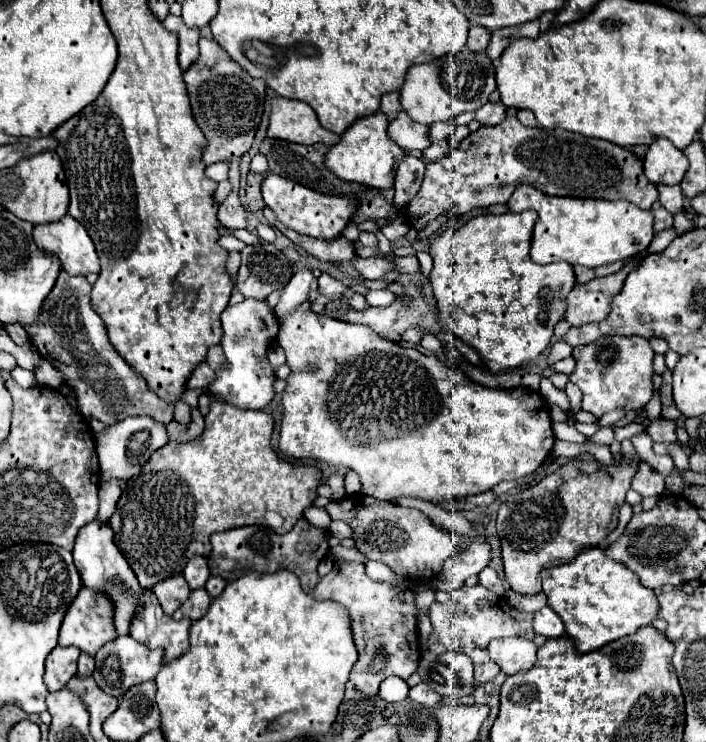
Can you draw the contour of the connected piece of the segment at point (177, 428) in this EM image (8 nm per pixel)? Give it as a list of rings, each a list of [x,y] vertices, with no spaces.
[[[197,408],[191,412],[191,416],[193,416],[193,420],[191,420],[191,424],[187,424],[187,426],[181,426],[181,424],[177,424],[177,422],[169,422],[169,424],[167,424],[167,434],[169,434],[169,440],[171,440],[171,442],[185,444],[185,442],[191,442],[191,440],[195,440],[195,438],[201,436],[201,432],[203,432],[203,428],[205,428],[203,416],[201,416],[201,412],[199,412]]]

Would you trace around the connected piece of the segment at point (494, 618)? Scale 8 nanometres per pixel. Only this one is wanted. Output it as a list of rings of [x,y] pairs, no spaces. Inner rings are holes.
[[[481,584],[461,586],[453,594],[449,594],[449,600],[443,604],[445,612],[451,618],[447,648],[465,652],[467,656],[471,656],[473,666],[475,666],[475,686],[481,686],[493,680],[501,672],[501,668],[489,658],[489,652],[487,652],[487,646],[493,638],[503,638],[503,636],[533,638],[535,636],[533,634],[533,614],[517,610],[517,618],[515,618],[515,614],[511,610],[507,612],[501,604],[503,604],[503,596],[497,596],[495,592],[483,588]]]

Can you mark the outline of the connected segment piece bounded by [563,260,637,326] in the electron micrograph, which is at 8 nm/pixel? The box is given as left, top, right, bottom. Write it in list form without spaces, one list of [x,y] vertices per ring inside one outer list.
[[[635,262],[625,264],[617,274],[605,276],[605,278],[595,278],[587,284],[577,284],[567,296],[567,310],[565,310],[565,320],[571,326],[583,326],[589,322],[601,322],[609,314],[609,304],[611,296],[619,292],[623,286],[625,276],[637,266]]]

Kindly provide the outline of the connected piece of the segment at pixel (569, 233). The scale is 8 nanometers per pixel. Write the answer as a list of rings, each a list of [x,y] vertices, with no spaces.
[[[519,184],[511,194],[507,208],[511,212],[535,210],[539,214],[531,242],[531,260],[535,264],[563,260],[569,264],[595,268],[643,252],[655,234],[651,210],[641,210],[627,200],[581,200],[569,196],[547,196],[529,184]]]

